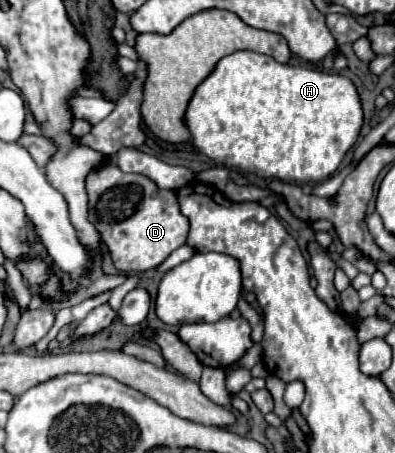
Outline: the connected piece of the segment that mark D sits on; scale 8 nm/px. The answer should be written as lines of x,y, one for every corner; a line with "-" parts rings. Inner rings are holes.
115,165
95,167
87,179
89,221
107,245
113,265
121,273
139,273
155,269
171,251
185,245
189,221
179,211
177,195
157,187
151,179
137,173
123,173

